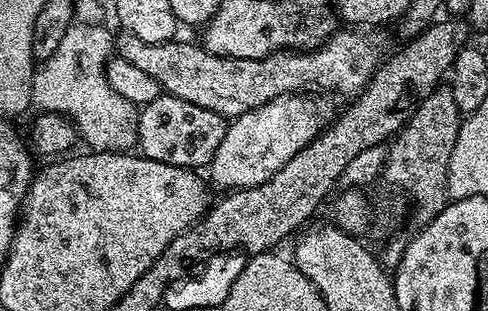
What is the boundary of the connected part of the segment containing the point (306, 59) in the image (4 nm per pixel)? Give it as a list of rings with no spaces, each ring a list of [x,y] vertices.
[[[120,31],[117,36],[117,56],[118,59],[129,62],[140,70],[145,70],[145,74],[149,74],[149,78],[157,81],[166,95],[176,96],[185,102],[193,102],[193,106],[205,106],[205,110],[213,110],[225,118],[234,118],[245,114],[246,111],[257,110],[258,107],[265,106],[271,99],[278,96],[287,93],[302,93],[306,84],[311,88],[328,88],[331,92],[339,91],[341,95],[349,96],[348,98],[362,92],[377,68],[375,48],[359,33],[362,31],[347,31],[351,32],[336,31],[335,35],[324,42],[320,48],[309,52],[274,52],[272,56],[256,60],[209,54],[198,43],[179,44],[178,39],[150,44],[141,42],[141,38],[137,38],[131,32]]]

